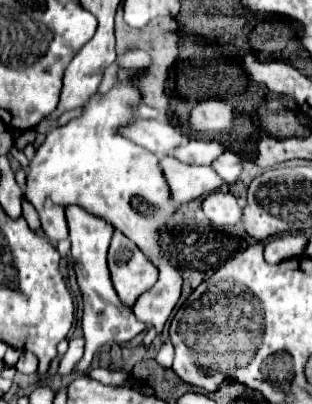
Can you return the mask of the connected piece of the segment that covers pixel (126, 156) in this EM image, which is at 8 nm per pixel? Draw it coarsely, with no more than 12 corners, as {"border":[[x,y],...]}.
{"border":[[150,56],[38,146],[24,198],[78,204],[158,266],[136,300],[160,332],[182,290],[160,228],[176,206],[158,158],[116,134]]}

